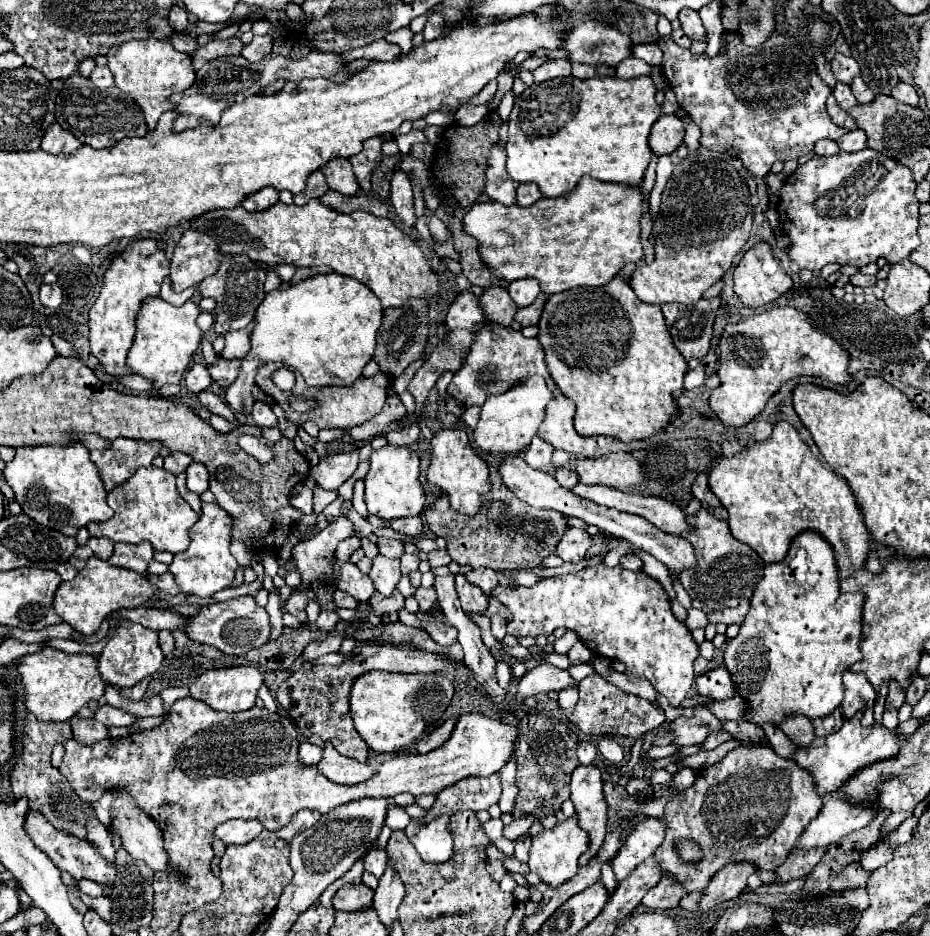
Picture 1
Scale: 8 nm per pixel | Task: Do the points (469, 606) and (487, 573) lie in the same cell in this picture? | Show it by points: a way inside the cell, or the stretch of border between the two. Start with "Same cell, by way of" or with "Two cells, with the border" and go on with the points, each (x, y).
Two cells, with the border (465, 575), (465, 578), (467, 578), (468, 583), (476, 584), (476, 587), (479, 587), (480, 591), (483, 591), (488, 596)

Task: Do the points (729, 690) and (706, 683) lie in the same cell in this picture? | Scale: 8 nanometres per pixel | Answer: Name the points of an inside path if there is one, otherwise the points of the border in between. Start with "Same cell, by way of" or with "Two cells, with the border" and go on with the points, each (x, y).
Same cell, by way of (726, 690)

